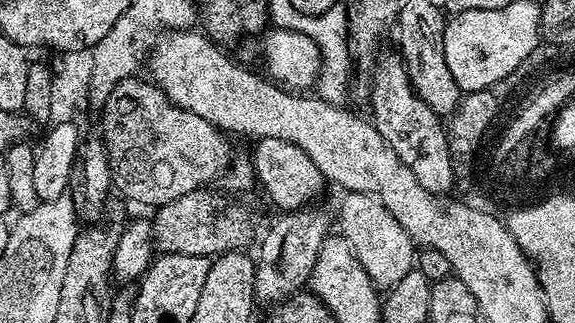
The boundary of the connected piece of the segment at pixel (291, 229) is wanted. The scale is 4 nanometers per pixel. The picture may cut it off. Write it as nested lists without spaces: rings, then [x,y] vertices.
[[[312,204],[302,210],[280,213],[280,218],[268,228],[255,258],[256,303],[286,302],[308,285],[313,264],[317,262],[317,252],[321,252],[321,244],[333,230],[332,215],[330,218],[325,211],[318,210],[317,207],[318,205]]]

